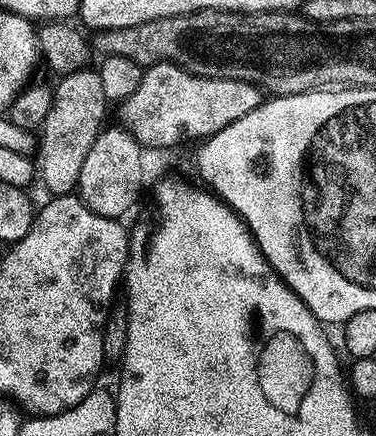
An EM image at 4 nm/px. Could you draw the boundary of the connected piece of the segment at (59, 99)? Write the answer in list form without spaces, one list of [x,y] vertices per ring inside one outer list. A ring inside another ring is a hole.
[[[91,68],[62,77],[54,87],[49,114],[39,132],[37,166],[39,178],[54,197],[77,188],[85,156],[100,134],[109,103],[104,96],[98,71]]]

